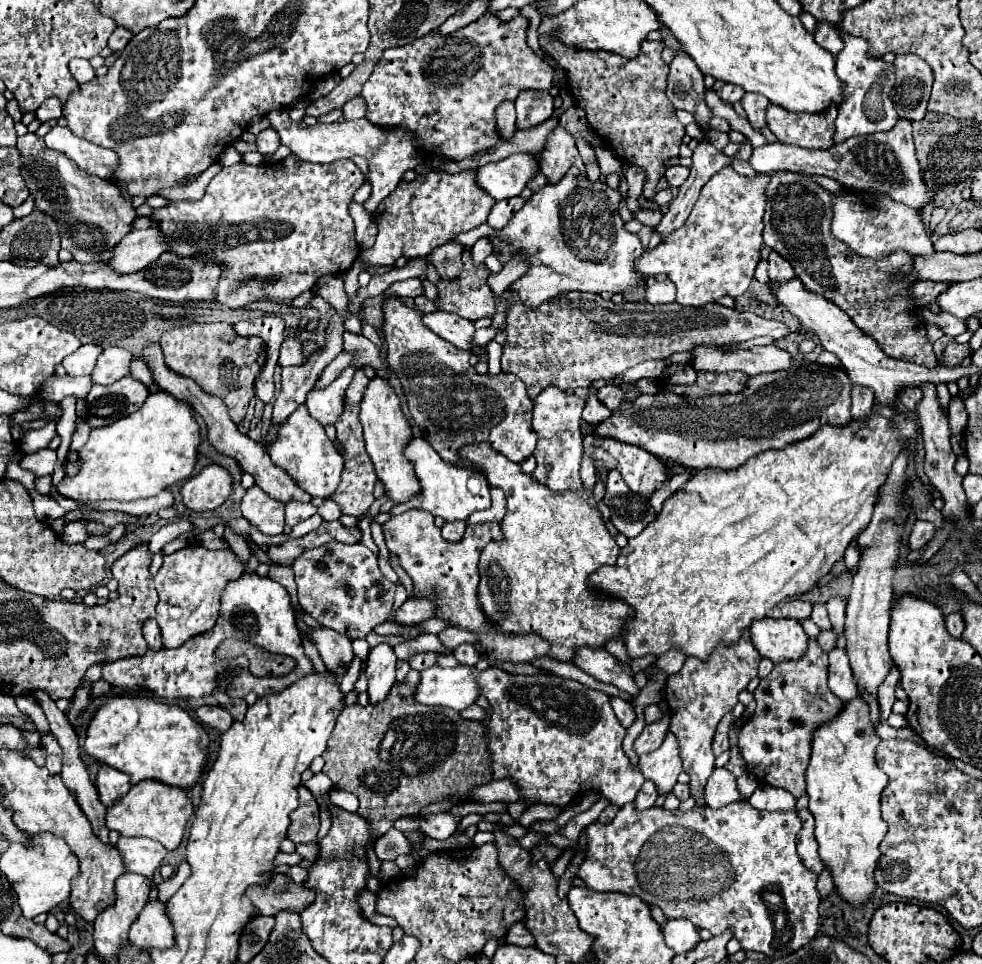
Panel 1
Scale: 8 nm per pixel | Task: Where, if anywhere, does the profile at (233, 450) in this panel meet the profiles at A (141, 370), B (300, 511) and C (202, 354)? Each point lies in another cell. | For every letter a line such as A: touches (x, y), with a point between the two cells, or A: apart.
A: touches (150, 368)
B: touches (298, 501)
C: touches (197, 385)

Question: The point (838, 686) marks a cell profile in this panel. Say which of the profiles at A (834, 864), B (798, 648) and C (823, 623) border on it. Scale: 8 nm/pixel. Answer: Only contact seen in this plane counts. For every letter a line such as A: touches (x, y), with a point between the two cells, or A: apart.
A: touches (852, 700)
B: apart
C: apart

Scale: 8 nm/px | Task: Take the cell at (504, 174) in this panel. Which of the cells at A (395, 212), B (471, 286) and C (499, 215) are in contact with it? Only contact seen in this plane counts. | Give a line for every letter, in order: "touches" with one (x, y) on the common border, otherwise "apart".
A: touches (481, 188)
B: apart
C: touches (507, 198)

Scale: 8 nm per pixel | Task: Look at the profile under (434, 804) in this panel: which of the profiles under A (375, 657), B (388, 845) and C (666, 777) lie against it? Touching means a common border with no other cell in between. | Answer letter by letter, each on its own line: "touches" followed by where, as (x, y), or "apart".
A: touches (385, 698)
B: touches (382, 835)
C: touches (488, 761)

